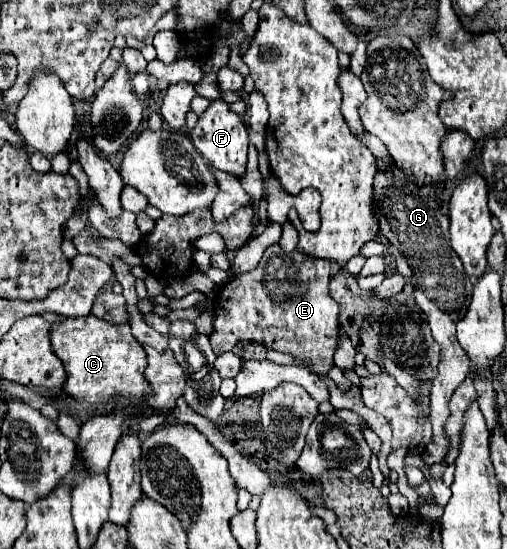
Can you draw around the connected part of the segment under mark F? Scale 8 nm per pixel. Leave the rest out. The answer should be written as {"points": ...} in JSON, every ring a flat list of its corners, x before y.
{"points":[[212,101,208,111,200,115,196,129,190,133,190,139,194,147,200,151,200,155,210,163,210,167,230,173,238,179,244,177,246,173,246,163,248,163,248,131,242,125,240,115,232,113,228,109,228,103,224,101]]}

